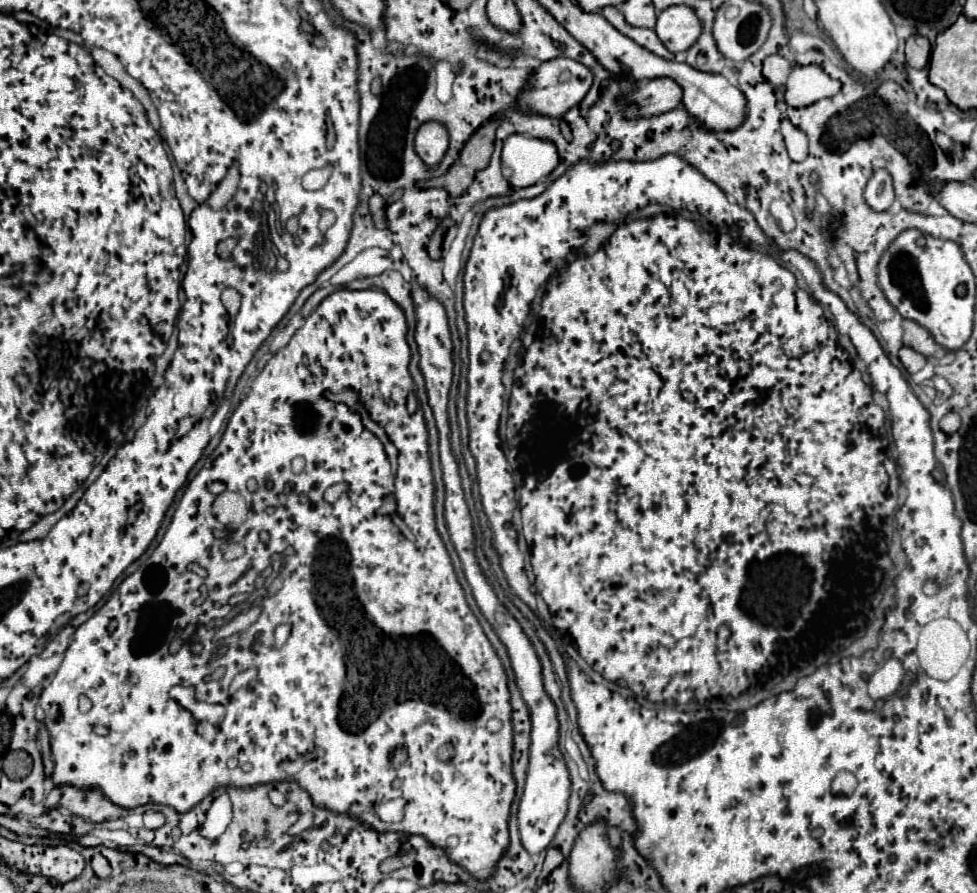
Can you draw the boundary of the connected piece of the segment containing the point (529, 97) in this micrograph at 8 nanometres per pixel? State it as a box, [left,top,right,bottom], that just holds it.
[519,56,593,116]

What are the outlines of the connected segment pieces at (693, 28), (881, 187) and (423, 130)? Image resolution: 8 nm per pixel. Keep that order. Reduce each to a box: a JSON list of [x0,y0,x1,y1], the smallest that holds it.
[[655,6,703,54],[865,168,893,212],[415,122,449,168]]

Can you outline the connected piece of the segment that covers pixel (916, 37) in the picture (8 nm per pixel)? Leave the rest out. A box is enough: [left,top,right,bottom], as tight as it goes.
[905,34,931,68]

